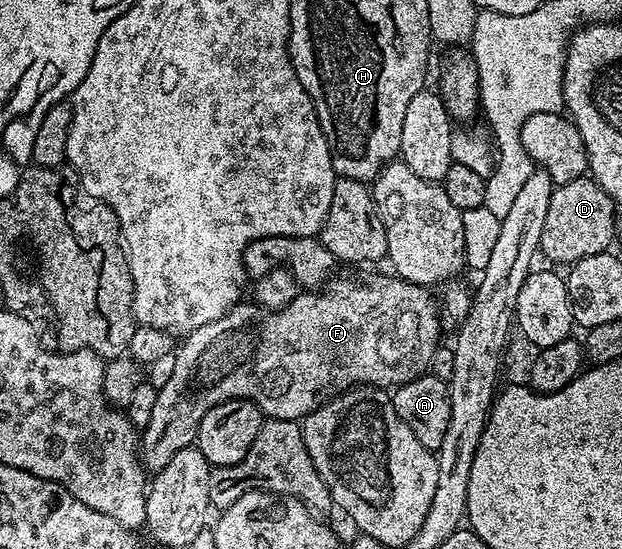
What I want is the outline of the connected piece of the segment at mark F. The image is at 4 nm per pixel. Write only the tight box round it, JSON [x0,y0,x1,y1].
[139,267,443,471]

